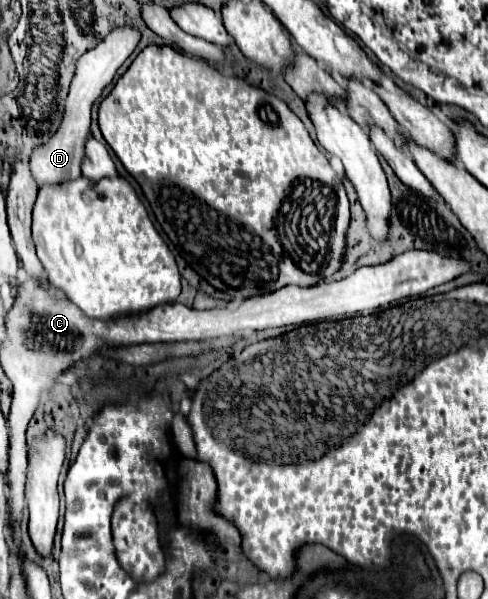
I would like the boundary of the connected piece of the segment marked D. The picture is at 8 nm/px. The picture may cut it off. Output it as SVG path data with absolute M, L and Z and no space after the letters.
M127 25L113 27L101 43L97 43L93 49L85 51L77 59L61 125L45 143L35 145L31 153L31 173L37 181L37 187L45 183L63 183L67 179L81 177L81 159L85 155L83 141L87 139L89 125L91 125L91 107L101 97L101 91L111 83L113 75L123 65L123 61L133 53L139 39L141 39L141 33L135 27L127 27Z

